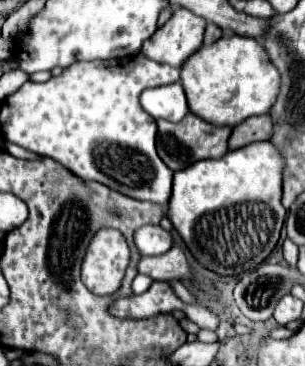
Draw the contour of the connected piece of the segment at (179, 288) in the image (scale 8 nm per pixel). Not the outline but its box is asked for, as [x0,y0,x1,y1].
[169,280,197,304]

